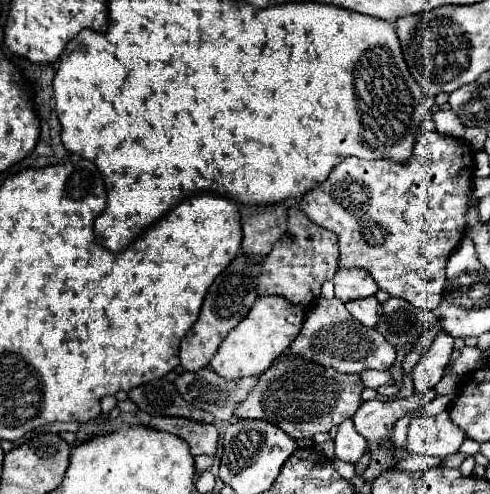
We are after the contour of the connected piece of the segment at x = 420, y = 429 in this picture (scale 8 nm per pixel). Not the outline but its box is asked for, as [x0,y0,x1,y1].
[407,411,465,459]

